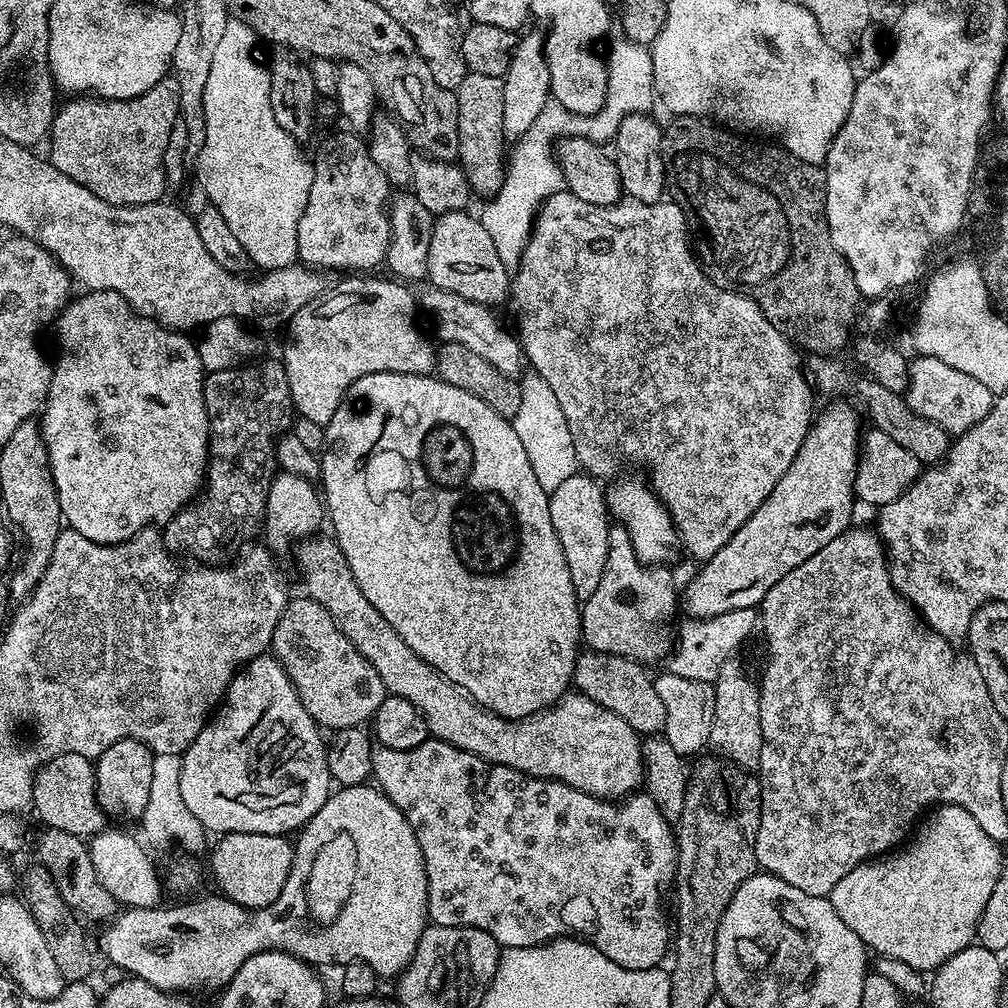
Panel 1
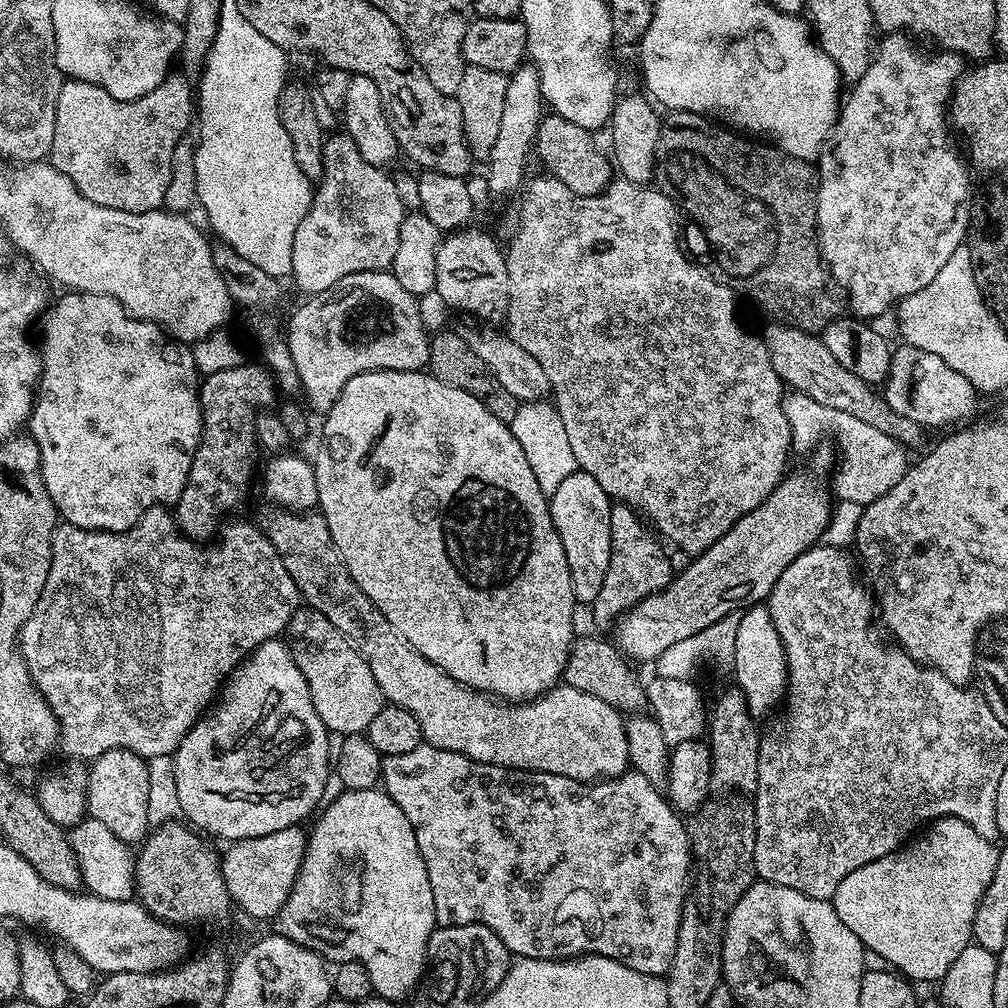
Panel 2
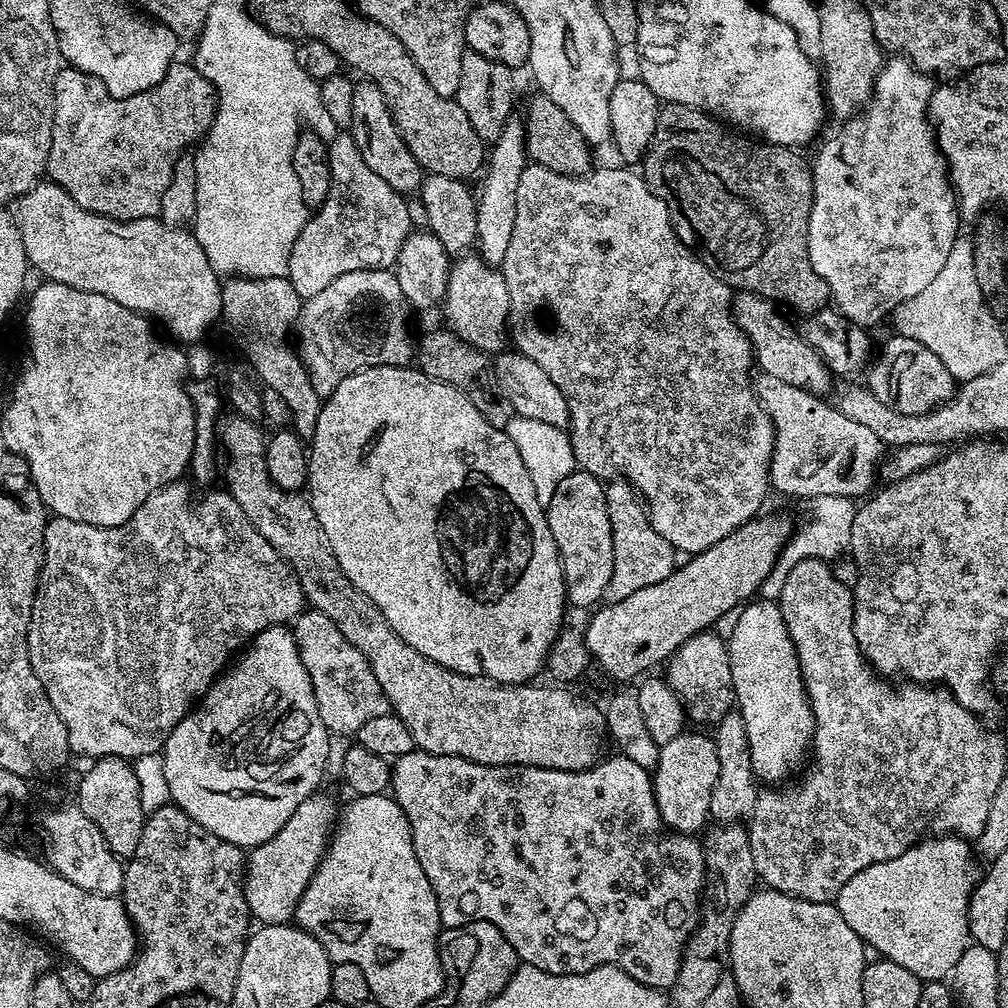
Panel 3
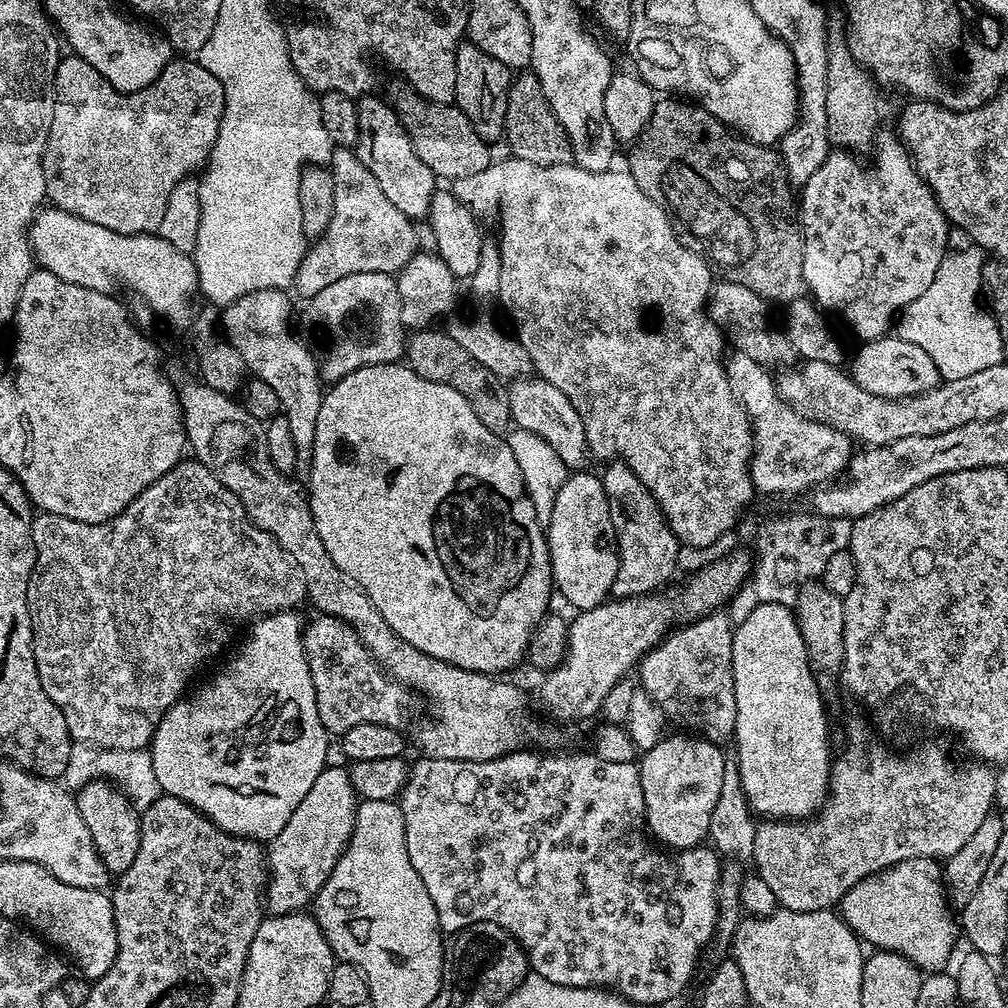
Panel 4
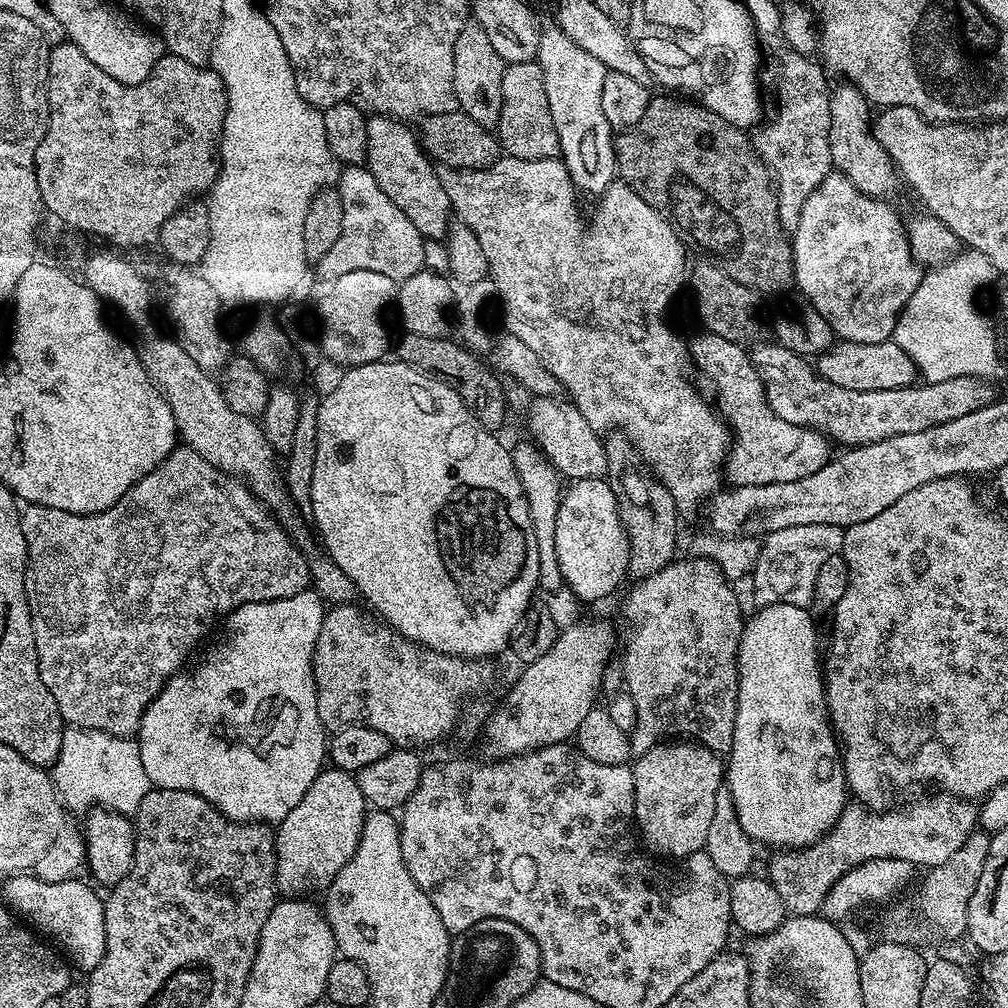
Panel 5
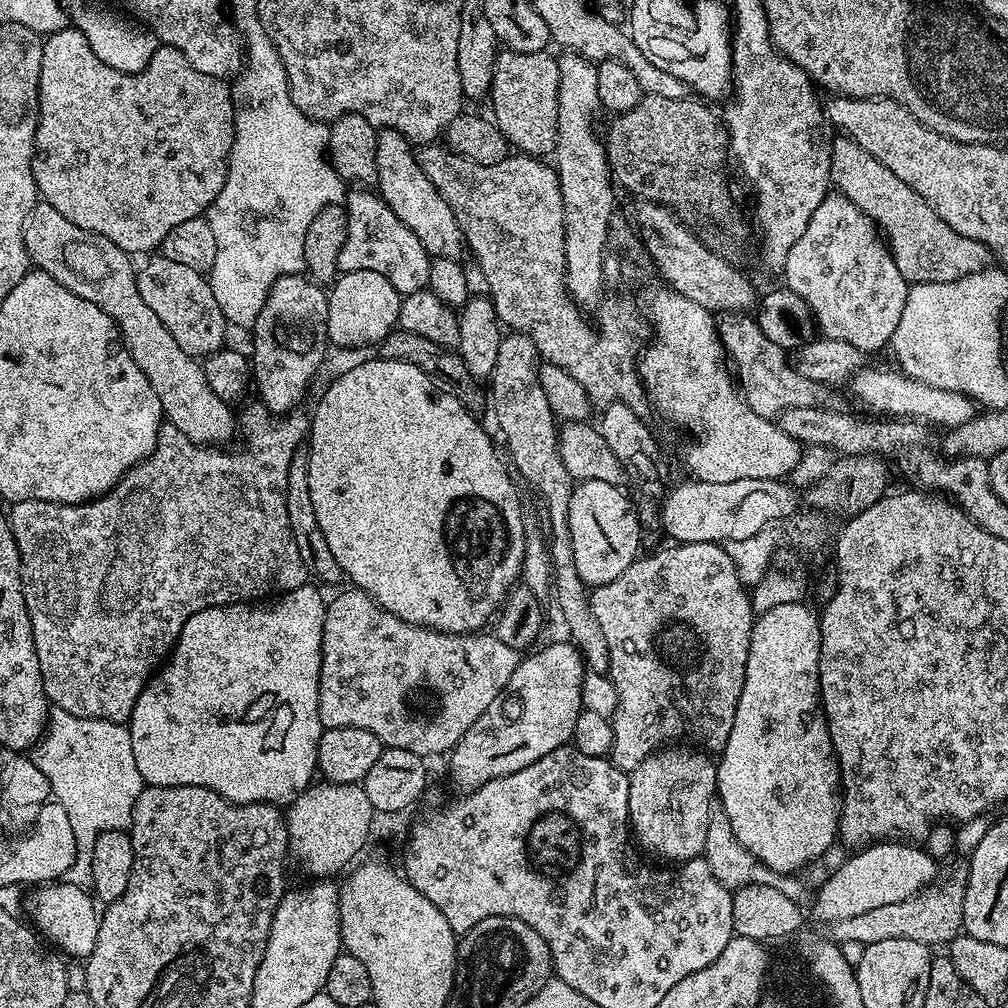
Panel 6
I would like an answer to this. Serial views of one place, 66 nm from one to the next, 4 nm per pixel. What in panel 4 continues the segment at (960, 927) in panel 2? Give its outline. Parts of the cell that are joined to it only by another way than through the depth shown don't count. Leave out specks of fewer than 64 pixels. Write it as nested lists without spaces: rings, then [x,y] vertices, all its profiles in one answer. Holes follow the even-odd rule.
[[[910,858],[884,869],[883,872],[867,876],[865,880],[853,886],[840,899],[838,905],[839,915],[843,916],[848,927],[860,937],[861,941],[868,943],[869,940],[873,944],[871,947],[876,950],[901,952],[924,974],[931,974],[949,967],[948,959],[956,948],[956,936],[958,940],[958,920],[954,912],[952,916],[951,911],[953,912],[953,909],[946,895],[941,865],[930,858]]]

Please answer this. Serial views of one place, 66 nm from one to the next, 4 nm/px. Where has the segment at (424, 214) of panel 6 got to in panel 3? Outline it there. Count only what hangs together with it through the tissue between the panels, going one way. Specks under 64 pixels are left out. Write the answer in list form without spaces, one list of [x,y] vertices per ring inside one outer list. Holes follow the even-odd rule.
[[[361,79],[359,83],[354,87],[354,114],[350,133],[361,151],[363,161],[396,192],[415,193],[422,183],[420,164],[414,158],[414,154],[410,154],[400,128],[390,114],[390,106],[386,106],[386,98],[382,98],[382,90],[378,90],[378,86],[372,80]]]

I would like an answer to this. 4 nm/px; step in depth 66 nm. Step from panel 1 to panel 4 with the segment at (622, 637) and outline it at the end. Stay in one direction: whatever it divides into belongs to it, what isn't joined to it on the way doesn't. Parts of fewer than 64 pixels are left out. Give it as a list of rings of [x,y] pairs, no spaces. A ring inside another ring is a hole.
[[[617,458],[602,472],[604,493],[610,506],[610,522],[614,522],[616,547],[620,549],[618,574],[614,578],[611,595],[616,598],[642,596],[649,590],[660,590],[671,576],[677,575],[676,563],[680,541],[664,520],[658,502],[646,490],[644,483],[630,470],[630,466]]]

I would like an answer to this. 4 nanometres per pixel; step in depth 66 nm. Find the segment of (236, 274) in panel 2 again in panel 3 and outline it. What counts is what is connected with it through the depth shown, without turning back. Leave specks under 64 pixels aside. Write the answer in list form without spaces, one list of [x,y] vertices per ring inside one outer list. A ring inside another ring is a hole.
[[[236,276],[225,279],[220,289],[222,324],[228,327],[233,342],[244,351],[249,366],[262,382],[260,384],[275,390],[285,400],[286,406],[290,406],[291,429],[301,438],[311,438],[318,426],[322,397],[318,390],[314,390],[314,382],[310,382],[304,361],[290,339],[301,303],[302,299],[287,276]]]

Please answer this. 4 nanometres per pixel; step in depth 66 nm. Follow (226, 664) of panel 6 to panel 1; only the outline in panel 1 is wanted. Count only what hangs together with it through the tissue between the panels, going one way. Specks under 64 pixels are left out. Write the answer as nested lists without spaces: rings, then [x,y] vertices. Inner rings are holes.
[[[271,654],[256,656],[237,672],[230,682],[227,692],[224,693],[222,703],[215,709],[214,715],[204,725],[204,729],[198,734],[198,738],[194,738],[192,745],[182,753],[180,761],[182,766],[182,800],[186,802],[190,814],[194,814],[194,818],[198,818],[198,822],[202,822],[202,826],[209,833],[245,832],[246,834],[278,836],[295,833],[303,828],[310,818],[314,818],[314,814],[318,814],[318,810],[322,810],[322,806],[327,802],[330,789],[334,784],[332,775],[328,772],[326,740],[323,740],[320,735],[322,735],[320,725],[314,718],[310,718],[306,706],[302,706],[300,695],[296,693],[291,678],[288,677],[283,666],[277,662],[275,656]]]

